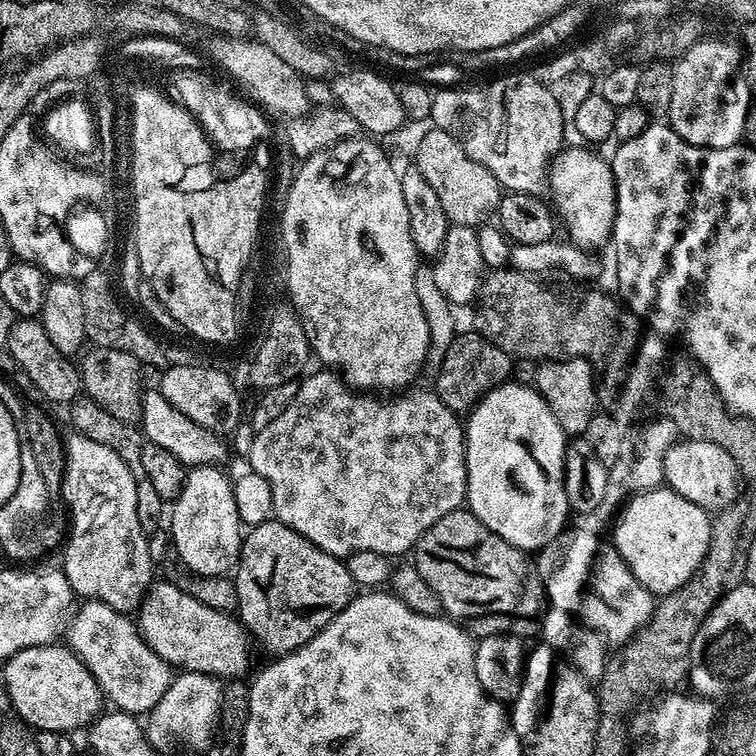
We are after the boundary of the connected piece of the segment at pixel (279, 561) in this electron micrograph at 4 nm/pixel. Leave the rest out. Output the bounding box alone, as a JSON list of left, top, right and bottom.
[234,519,354,658]

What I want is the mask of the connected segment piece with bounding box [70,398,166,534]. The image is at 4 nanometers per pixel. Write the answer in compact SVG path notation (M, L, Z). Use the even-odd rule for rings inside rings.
M77 398L70 405L72 411L72 424L77 433L86 438L90 438L94 442L102 442L102 446L110 446L110 450L114 450L114 454L118 454L118 458L122 458L122 462L126 462L126 466L130 470L130 474L134 474L134 486L138 494L138 522L142 526L145 534L153 534L160 528L160 519L165 519L166 502L161 496L154 491L154 486L150 482L150 478L146 478L146 470L142 467L142 446L145 439L141 429L135 424L127 424L119 418L114 418L114 414L110 414L106 410L102 410L102 406L98 406L98 402L87 398Z

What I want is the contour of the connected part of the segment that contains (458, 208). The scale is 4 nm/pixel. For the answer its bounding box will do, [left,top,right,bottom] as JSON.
[414,126,502,226]

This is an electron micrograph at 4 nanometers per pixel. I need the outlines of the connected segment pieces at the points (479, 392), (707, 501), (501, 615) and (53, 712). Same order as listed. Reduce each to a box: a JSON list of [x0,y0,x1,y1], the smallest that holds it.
[[435,331,514,414],[664,438,738,514],[414,510,546,638],[2,643,102,734]]

